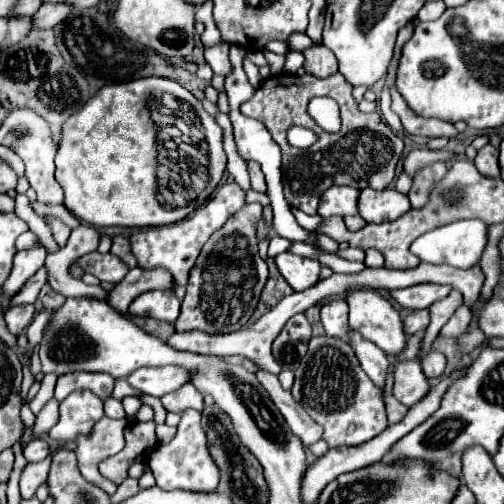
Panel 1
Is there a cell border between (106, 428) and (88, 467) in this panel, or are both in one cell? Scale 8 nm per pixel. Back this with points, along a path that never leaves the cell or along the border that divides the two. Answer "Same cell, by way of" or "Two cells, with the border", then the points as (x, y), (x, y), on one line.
Same cell, by way of (89, 447)

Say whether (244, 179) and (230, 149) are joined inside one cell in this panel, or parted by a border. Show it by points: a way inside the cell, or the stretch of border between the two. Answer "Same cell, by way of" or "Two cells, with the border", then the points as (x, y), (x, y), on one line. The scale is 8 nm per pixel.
Same cell, by way of (238, 164)

